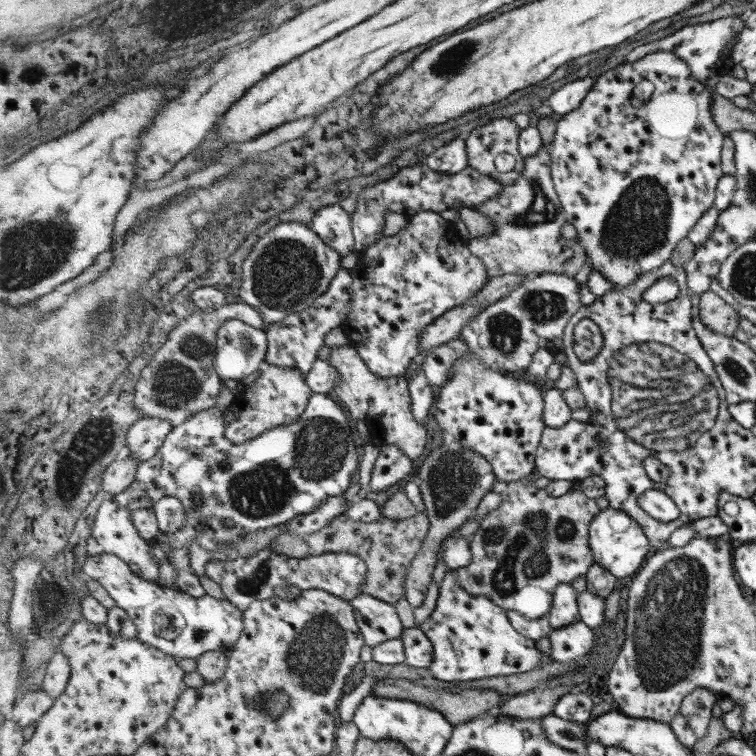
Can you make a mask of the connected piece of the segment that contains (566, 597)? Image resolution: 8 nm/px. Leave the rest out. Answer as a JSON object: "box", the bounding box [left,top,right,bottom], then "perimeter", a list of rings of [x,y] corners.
{"box":[547,582,581,630],"perimeter":[[[564,582],[556,588],[554,606],[551,607],[547,615],[553,630],[581,621],[578,596],[579,594],[572,583]]]}

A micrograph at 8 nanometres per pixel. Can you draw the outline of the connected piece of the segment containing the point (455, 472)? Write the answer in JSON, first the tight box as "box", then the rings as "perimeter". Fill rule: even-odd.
{"box":[406,438,498,607],"perimeter":[[[449,438],[433,446],[433,450],[420,465],[417,477],[421,480],[421,492],[426,504],[425,513],[430,517],[431,528],[430,535],[427,536],[422,550],[418,552],[407,573],[406,597],[414,607],[425,602],[438,554],[442,551],[442,542],[476,514],[484,496],[494,490],[494,484],[498,481],[493,465],[485,457],[481,457],[475,451],[463,449],[458,440]]]}

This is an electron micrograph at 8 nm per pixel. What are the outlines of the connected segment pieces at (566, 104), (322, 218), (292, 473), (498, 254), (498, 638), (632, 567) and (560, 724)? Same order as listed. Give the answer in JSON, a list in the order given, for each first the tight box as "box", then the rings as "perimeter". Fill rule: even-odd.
[{"box":[548,77,596,116],"perimeter":[[[585,77],[569,82],[550,95],[548,105],[563,116],[573,112],[580,107],[596,81],[595,77]]]},{"box":[309,202,356,257],"perimeter":[[[338,202],[318,210],[309,226],[343,257],[355,251],[356,238],[352,227],[352,214],[345,212]]]},{"box":[114,393,361,596],"perimeter":[[[314,393],[311,396],[310,404],[308,405],[306,412],[303,414],[302,419],[300,419],[299,422],[295,422],[295,424],[291,424],[289,426],[275,428],[274,430],[265,432],[259,438],[248,440],[246,443],[233,444],[232,441],[225,438],[225,434],[223,434],[223,432],[225,432],[225,420],[223,420],[224,412],[219,412],[219,410],[216,408],[199,412],[198,414],[195,414],[189,421],[187,421],[187,423],[181,424],[180,426],[172,429],[167,437],[167,440],[165,441],[165,444],[162,446],[162,450],[152,457],[148,462],[142,462],[142,464],[139,465],[135,482],[133,482],[132,486],[127,488],[127,490],[124,490],[115,496],[114,500],[119,503],[119,506],[128,508],[131,511],[140,508],[153,507],[154,504],[164,496],[176,496],[179,498],[179,500],[181,500],[181,502],[185,505],[187,524],[183,529],[179,530],[179,532],[170,533],[170,548],[172,548],[173,554],[171,554],[171,558],[167,562],[171,562],[171,565],[177,568],[175,586],[179,591],[182,591],[187,596],[205,596],[207,595],[206,589],[202,585],[200,577],[198,577],[197,574],[191,570],[189,548],[191,548],[191,544],[193,544],[195,540],[197,540],[198,544],[200,544],[200,546],[204,547],[206,550],[219,552],[219,550],[222,550],[222,542],[226,542],[226,544],[234,544],[242,537],[251,535],[251,533],[258,534],[259,532],[269,530],[272,527],[283,526],[285,523],[293,520],[299,515],[306,515],[317,511],[318,508],[330,498],[330,496],[339,496],[343,494],[343,492],[347,492],[347,490],[349,490],[351,480],[355,478],[355,474],[357,474],[357,470],[359,470],[359,458],[361,458],[361,456],[359,456],[357,446],[355,446],[355,436],[353,436],[351,422],[347,420],[347,415],[348,412],[338,400],[331,400],[329,395]],[[226,518],[232,518],[235,520],[235,527],[227,528],[222,521]]]},{"box":[469,143,599,305],"perimeter":[[[545,143],[542,149],[535,155],[525,157],[525,170],[521,178],[515,184],[504,185],[503,192],[495,199],[488,200],[475,207],[475,210],[489,216],[492,222],[497,225],[496,232],[491,236],[477,236],[469,240],[473,256],[478,256],[487,267],[491,278],[505,274],[537,274],[562,273],[573,276],[579,281],[582,291],[582,300],[585,305],[592,305],[599,296],[593,295],[587,282],[593,272],[593,267],[587,251],[575,239],[565,238],[562,235],[562,228],[567,224],[567,213],[563,209],[559,198],[557,187],[552,176],[551,145]]]},{"box":[418,569,553,682],"perimeter":[[[447,569],[439,587],[439,595],[434,611],[418,626],[434,644],[434,659],[428,670],[439,680],[454,682],[469,682],[484,678],[511,676],[513,674],[525,674],[533,672],[545,664],[553,661],[541,655],[536,640],[523,636],[514,625],[511,624],[507,611],[495,604],[489,597],[471,594],[464,589],[458,581],[456,569]]]},{"box":[590,506,656,578],"perimeter":[[[610,506],[603,509],[593,520],[590,532],[594,562],[617,578],[625,578],[625,576],[638,573],[639,568],[646,563],[647,556],[656,550],[651,546],[651,538],[647,537],[643,526],[639,525],[639,522],[635,521],[630,513],[623,512],[622,509]]]},{"box":[541,714,588,754],"perimeter":[[[556,714],[547,715],[541,719],[547,736],[555,741],[555,744],[563,748],[584,754],[588,742],[587,724],[579,724],[570,720],[565,720]]]}]

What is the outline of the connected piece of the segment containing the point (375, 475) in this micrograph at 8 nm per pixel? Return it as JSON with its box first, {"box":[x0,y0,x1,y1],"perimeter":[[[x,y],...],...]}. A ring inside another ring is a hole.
{"box":[369,445,413,492],"perimeter":[[[385,445],[380,448],[380,455],[374,464],[369,486],[373,492],[387,490],[401,480],[407,480],[413,469],[413,460],[408,458],[399,446]]]}

